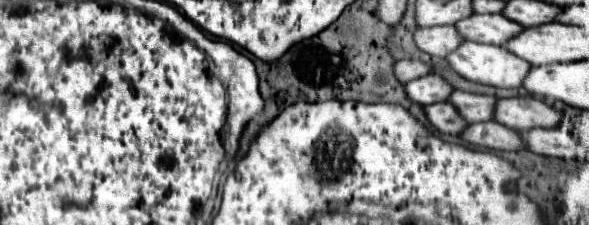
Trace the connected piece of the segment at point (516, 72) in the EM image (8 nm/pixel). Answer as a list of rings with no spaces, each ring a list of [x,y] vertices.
[[[472,41],[460,43],[460,47],[446,57],[446,61],[452,67],[452,71],[456,71],[460,77],[474,83],[482,83],[482,85],[492,85],[492,87],[520,87],[522,79],[526,77],[530,69],[528,63],[504,51],[504,47],[486,45],[486,43],[482,45],[482,43],[472,43]]]

